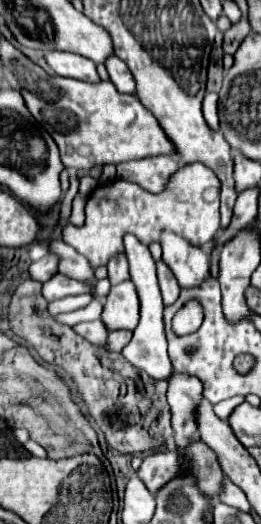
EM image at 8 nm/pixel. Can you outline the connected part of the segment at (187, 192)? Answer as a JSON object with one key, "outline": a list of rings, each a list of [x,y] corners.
{"outline":[[[192,162],[180,166],[180,170],[172,174],[172,182],[168,182],[164,192],[160,194],[152,194],[136,186],[134,182],[126,180],[116,180],[108,188],[98,186],[86,204],[84,226],[76,228],[68,224],[62,230],[62,234],[66,244],[70,244],[74,250],[86,256],[92,268],[98,268],[104,266],[110,260],[110,256],[124,252],[122,238],[128,232],[140,238],[142,244],[160,240],[162,230],[172,230],[196,246],[212,242],[216,230],[220,228],[218,208],[220,208],[220,180],[202,162]]]}

